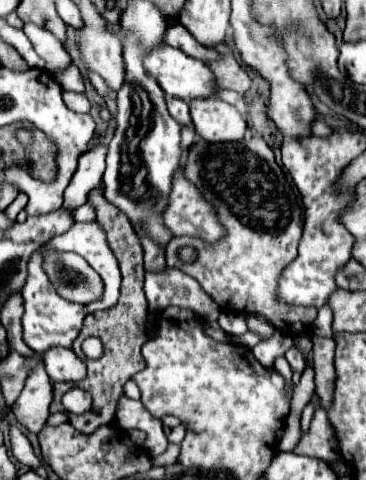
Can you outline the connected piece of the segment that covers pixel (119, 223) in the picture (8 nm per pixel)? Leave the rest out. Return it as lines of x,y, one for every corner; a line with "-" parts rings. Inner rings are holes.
97,189
91,193
91,203
97,209
97,221
103,225
103,229
107,231
107,239
109,239
109,247
115,251
121,273
123,273
123,285
121,285
121,297
117,301
117,305
105,309
105,311
95,311
93,315
87,315
85,325
81,329
81,335
77,337
77,341
73,343
73,351
85,361
87,365
87,377
79,383
55,383
53,385
53,403
51,403
51,413
55,411
63,411
61,407
61,397
65,391
69,391
71,387
81,387
85,391
89,391
93,395
93,409
83,413
83,415
73,415
67,413
69,423
79,429
81,433
93,433
97,427
101,427
101,423
109,423
115,417
115,407
117,407
117,399
123,395
123,385
135,375
139,373
145,363
143,363
143,355
141,355
141,345
145,343
145,331
143,331
143,321
147,317
147,299
143,293
143,249
139,243
139,237
135,233
135,229
131,227
131,221
127,219
127,215
123,215
123,211
119,211
115,205
107,203
103,193
-
97,335
103,343
103,355
95,361
87,359
85,353
81,351
81,343
85,341
85,337

